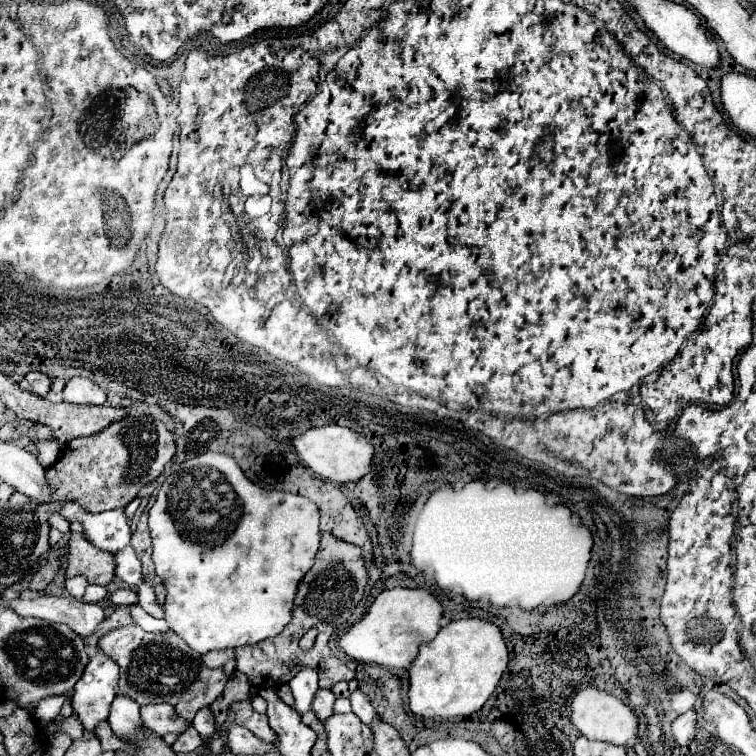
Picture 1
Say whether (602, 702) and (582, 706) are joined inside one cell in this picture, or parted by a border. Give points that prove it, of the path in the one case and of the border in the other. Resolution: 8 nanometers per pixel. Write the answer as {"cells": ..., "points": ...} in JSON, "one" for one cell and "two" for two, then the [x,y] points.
{"cells":"one","points":[[592,705]]}

